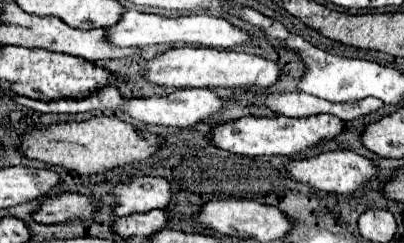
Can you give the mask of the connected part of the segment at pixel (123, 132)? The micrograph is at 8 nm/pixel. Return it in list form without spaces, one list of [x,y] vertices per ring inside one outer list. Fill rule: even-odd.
[[[92,117],[82,123],[58,123],[46,129],[36,129],[22,139],[22,151],[30,159],[40,159],[48,165],[58,165],[78,175],[102,175],[110,169],[128,163],[140,163],[158,153],[164,139],[156,133],[138,131],[134,125],[116,117]]]

